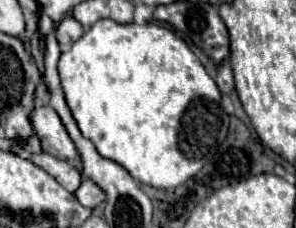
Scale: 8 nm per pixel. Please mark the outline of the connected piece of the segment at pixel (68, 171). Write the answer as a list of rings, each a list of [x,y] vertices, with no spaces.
[[[36,153],[32,155],[32,161],[42,167],[48,175],[52,175],[66,191],[74,193],[80,185],[80,173],[66,161],[54,157],[54,155],[48,155],[48,153]]]

